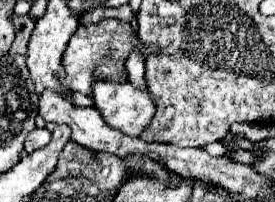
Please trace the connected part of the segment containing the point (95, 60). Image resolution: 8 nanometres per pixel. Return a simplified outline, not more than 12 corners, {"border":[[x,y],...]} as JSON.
{"border":[[129,22],[79,24],[65,50],[65,88],[129,80],[125,60],[161,52]]}

